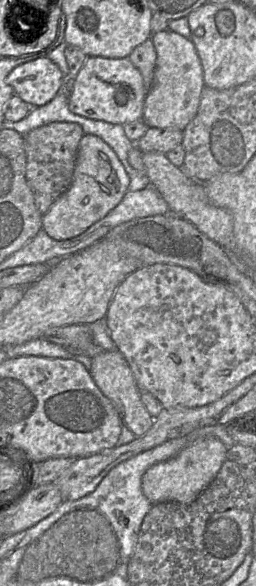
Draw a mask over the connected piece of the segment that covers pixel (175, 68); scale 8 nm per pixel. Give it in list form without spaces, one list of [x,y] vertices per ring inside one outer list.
[[[169,29],[152,33],[150,39],[156,50],[157,60],[153,82],[144,101],[142,120],[148,127],[184,131],[198,112],[205,87],[200,58],[190,39]]]

